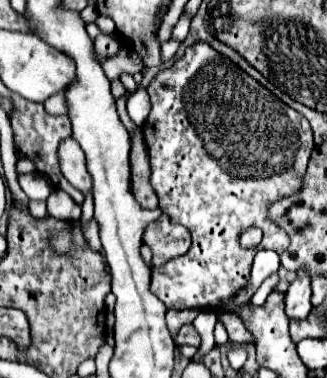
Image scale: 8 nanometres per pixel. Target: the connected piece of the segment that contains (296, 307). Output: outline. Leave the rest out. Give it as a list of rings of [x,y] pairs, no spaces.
[[[305,272],[297,274],[297,280],[289,286],[285,294],[285,314],[289,320],[305,320],[311,312],[311,280]]]

